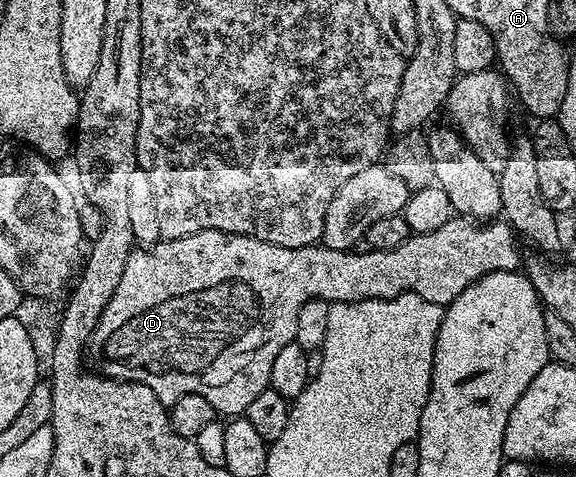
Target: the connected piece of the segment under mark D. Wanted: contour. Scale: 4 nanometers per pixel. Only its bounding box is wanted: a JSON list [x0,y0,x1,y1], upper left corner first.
[88,218,522,418]

